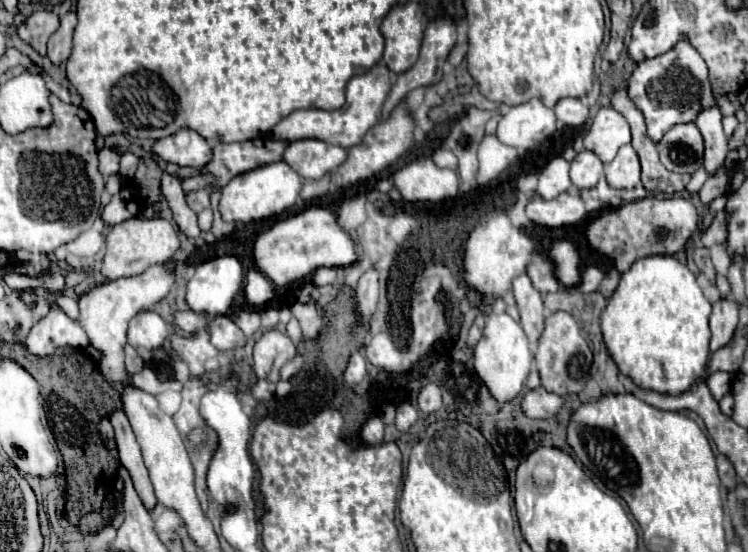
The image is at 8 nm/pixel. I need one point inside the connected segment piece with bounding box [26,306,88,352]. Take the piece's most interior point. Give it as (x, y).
(55, 329)

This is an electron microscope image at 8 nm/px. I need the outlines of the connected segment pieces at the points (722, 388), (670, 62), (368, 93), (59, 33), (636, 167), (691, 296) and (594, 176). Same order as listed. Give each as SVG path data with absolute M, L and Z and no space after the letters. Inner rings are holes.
M714 372L714 374L706 380L712 396L714 396L718 402L730 392L730 382L732 382L732 376L726 374L726 372Z
M680 42L678 46L674 46L674 50L636 64L628 80L628 96L642 110L646 118L648 134L654 142L658 142L658 138L662 138L662 134L666 134L670 126L692 122L694 114L698 114L702 106L714 106L714 96L712 96L710 80L706 74L706 64L688 42ZM680 76L688 76L688 78L686 82L682 82L682 96L674 98L674 92L670 90L670 80L676 82Z
M380 60L372 70L354 76L346 86L346 104L340 110L296 110L284 120L280 120L272 130L272 138L286 138L290 142L298 138L326 138L326 142L342 142L342 146L350 148L362 140L362 136L378 122L382 104L392 88L392 70Z
M72 14L62 16L62 26L50 36L48 40L48 58L52 64L62 64L68 60L72 52L72 32L74 32L74 20Z
M630 144L622 146L616 158L606 164L606 180L612 188L634 188L640 184L640 160Z
M646 256L636 260L630 266L630 270L622 274L616 292L612 294L608 306L602 312L600 324L602 324L604 344L612 360L616 362L618 370L630 376L634 384L638 384L640 388L648 388L660 394L682 394L702 378L704 366L710 358L708 350L710 312L712 306L704 296L702 288L698 286L696 276L688 270L686 264L682 264L674 256Z
M582 150L574 160L572 160L572 168L570 168L570 178L572 184L578 188L592 188L596 186L600 174L602 174L602 160L590 152L590 150Z

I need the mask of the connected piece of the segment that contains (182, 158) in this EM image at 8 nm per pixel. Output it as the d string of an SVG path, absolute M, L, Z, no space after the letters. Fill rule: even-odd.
M182 128L170 138L160 138L152 144L152 152L164 162L192 168L202 168L210 160L208 142L190 128Z

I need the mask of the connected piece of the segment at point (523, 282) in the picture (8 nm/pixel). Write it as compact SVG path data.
M520 274L514 280L514 298L518 304L518 312L522 318L522 328L534 344L544 330L544 306L542 294L532 286L528 274Z

